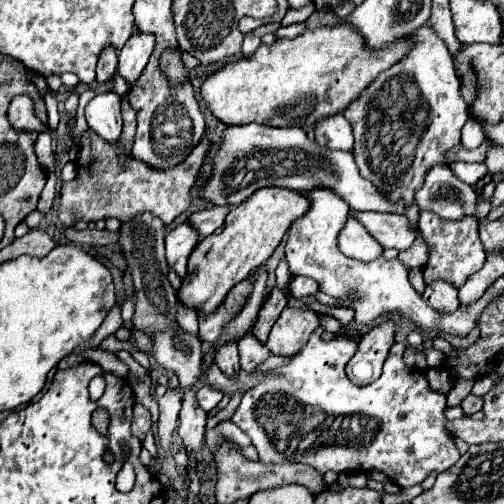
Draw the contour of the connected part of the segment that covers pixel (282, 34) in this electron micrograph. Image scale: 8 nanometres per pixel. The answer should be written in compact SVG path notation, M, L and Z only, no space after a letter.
M301 22L301 24L291 24L291 26L281 26L281 28L275 32L275 36L277 36L277 38L297 38L297 36L301 36L301 32L305 32L305 30L307 30L307 24Z

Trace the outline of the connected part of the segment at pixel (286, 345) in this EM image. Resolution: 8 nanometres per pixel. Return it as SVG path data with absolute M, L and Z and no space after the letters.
M285 308L269 332L267 346L273 354L293 356L307 344L311 332L317 326L319 326L319 320L315 312Z

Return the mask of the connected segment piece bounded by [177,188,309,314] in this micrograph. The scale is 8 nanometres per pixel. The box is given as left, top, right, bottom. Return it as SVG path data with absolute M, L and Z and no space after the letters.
M261 188L249 200L233 208L223 226L205 236L189 256L187 276L181 280L177 298L181 304L193 308L197 314L215 312L217 304L223 304L225 294L245 280L255 268L259 268L279 246L289 224L305 214L309 200L303 194L285 188Z

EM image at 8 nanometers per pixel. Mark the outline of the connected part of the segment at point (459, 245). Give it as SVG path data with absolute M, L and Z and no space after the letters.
M421 212L419 232L429 246L429 260L423 266L423 278L427 284L435 280L445 280L455 288L461 288L473 272L479 272L485 264L485 250L479 240L479 220L463 218L459 222L445 222L431 212Z

